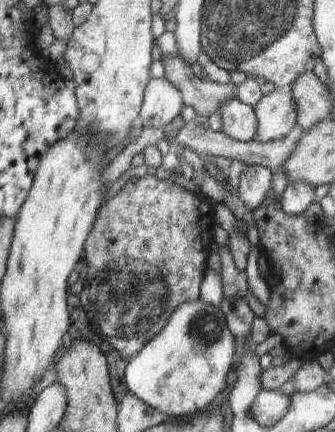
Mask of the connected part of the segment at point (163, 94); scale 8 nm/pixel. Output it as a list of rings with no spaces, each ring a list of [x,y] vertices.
[[[151,78],[145,87],[141,105],[141,121],[147,129],[169,128],[170,123],[180,115],[184,103],[181,93],[165,78]]]

